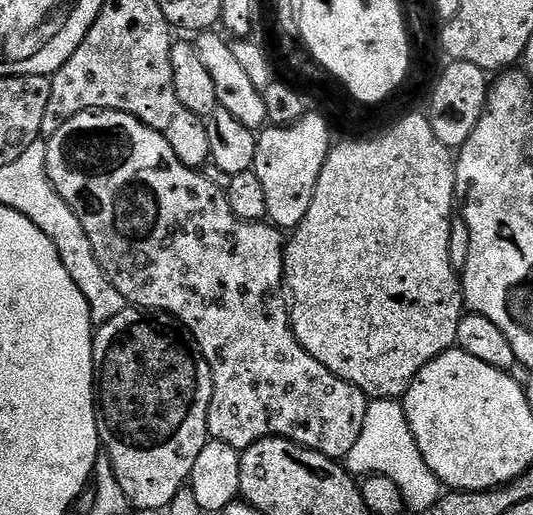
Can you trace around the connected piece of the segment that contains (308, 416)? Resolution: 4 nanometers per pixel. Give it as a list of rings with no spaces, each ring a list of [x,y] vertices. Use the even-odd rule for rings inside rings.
[[[82,111],[77,117],[65,121],[57,133],[53,133],[47,140],[47,172],[49,181],[57,189],[65,204],[77,215],[89,242],[93,247],[93,253],[104,271],[105,277],[112,283],[113,289],[121,293],[127,299],[132,308],[142,309],[148,313],[162,313],[170,317],[180,327],[184,328],[188,335],[194,339],[200,353],[211,370],[213,377],[213,397],[207,414],[207,433],[212,440],[225,442],[240,453],[254,448],[263,439],[292,439],[297,445],[307,447],[311,451],[321,453],[325,457],[336,461],[346,460],[349,449],[353,449],[357,437],[361,437],[361,425],[365,425],[365,413],[369,402],[365,393],[357,389],[357,385],[349,385],[341,377],[337,377],[321,361],[314,359],[304,347],[297,341],[297,337],[291,328],[289,307],[286,302],[267,303],[270,295],[275,295],[284,286],[283,282],[283,248],[285,239],[280,228],[270,222],[244,223],[236,217],[229,204],[227,193],[222,186],[218,187],[211,179],[203,176],[202,170],[187,167],[173,153],[169,141],[161,137],[153,129],[146,127],[140,119],[134,119],[124,111]]]

